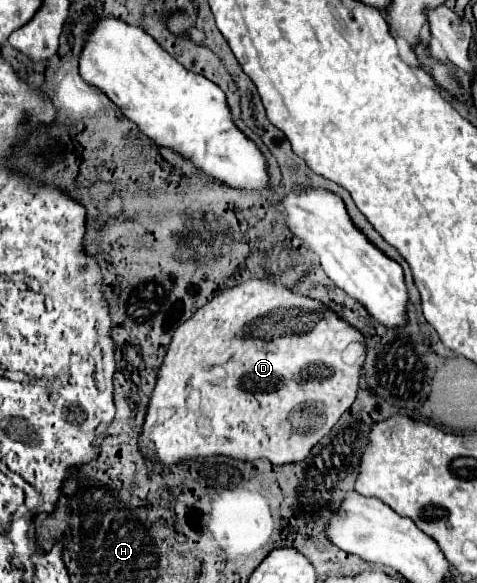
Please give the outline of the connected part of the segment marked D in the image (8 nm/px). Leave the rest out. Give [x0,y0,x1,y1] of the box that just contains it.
[138,279,366,465]

